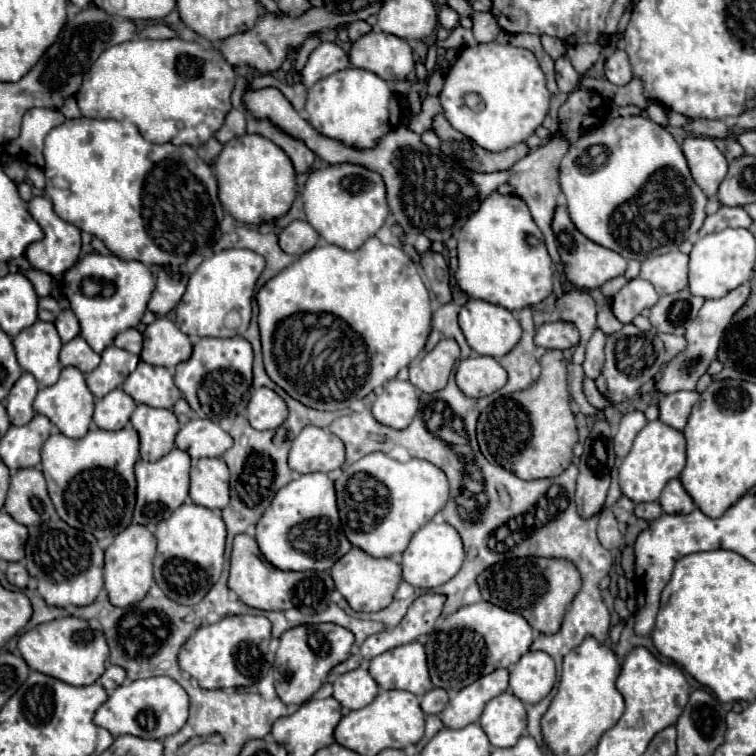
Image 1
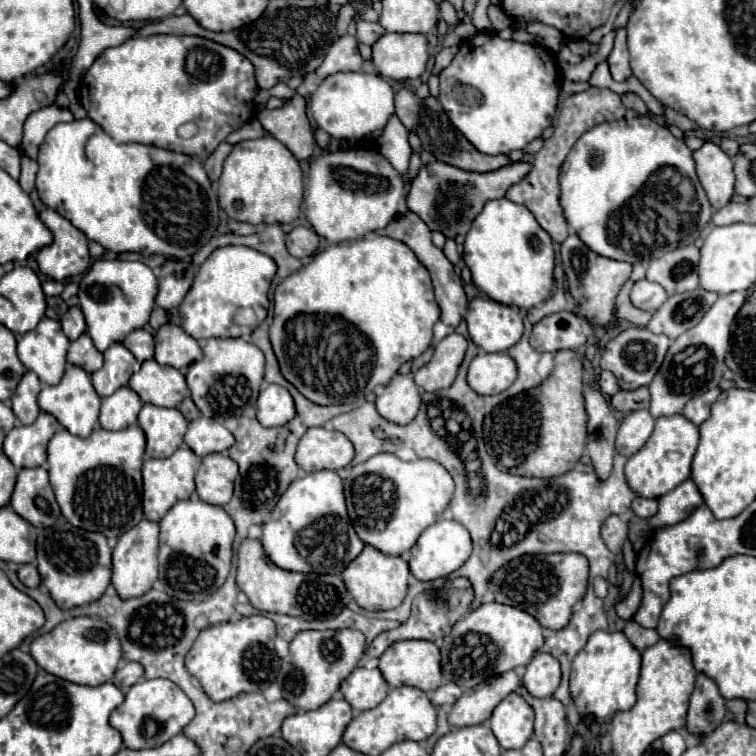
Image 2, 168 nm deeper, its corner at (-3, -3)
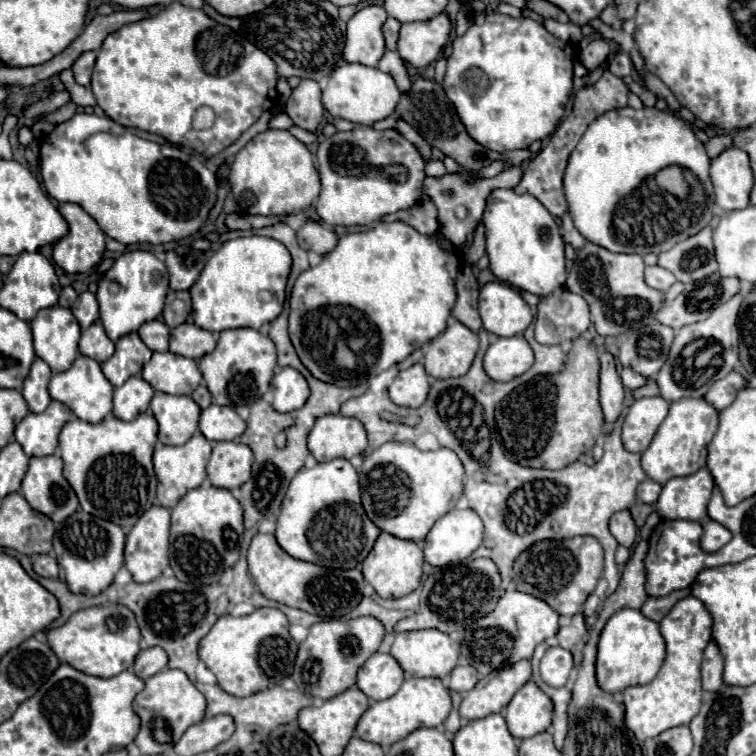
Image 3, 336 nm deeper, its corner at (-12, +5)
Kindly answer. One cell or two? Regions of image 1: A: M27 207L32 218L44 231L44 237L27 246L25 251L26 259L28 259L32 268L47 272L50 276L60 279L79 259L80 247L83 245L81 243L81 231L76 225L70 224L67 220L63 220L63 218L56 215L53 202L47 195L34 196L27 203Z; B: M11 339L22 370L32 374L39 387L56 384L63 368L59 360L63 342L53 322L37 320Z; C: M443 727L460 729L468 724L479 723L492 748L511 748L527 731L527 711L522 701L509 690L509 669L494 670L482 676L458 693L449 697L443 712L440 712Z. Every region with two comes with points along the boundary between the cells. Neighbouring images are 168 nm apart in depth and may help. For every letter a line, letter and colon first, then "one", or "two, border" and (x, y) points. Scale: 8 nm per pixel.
A: one
B: one
C: two, border (508, 690), (493, 697), (483, 707), (479, 722)

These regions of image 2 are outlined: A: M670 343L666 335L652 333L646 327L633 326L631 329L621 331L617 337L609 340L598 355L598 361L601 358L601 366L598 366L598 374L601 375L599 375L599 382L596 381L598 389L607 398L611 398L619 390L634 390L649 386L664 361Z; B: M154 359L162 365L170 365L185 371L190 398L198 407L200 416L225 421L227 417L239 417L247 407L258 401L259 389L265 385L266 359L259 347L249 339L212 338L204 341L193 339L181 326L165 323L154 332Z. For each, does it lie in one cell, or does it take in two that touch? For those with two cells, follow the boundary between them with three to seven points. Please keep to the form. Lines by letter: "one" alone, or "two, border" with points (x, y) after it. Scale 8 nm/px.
A: two, border (599, 370), (610, 370), (616, 376), (620, 389)
B: two, border (202, 345), (202, 356), (192, 362), (185, 370)

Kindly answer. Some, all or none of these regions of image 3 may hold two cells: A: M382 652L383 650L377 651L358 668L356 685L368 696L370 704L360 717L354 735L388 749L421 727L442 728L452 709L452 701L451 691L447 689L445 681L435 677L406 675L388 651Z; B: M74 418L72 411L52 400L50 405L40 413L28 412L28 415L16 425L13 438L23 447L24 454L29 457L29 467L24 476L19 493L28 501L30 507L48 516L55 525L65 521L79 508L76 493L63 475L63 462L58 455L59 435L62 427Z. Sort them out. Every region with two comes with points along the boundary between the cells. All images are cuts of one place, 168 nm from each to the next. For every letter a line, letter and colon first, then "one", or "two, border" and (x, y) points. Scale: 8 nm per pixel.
A: two, border (406, 675), (401, 685), (390, 696), (370, 702)
B: two, border (57, 453), (43, 456), (29, 457)

